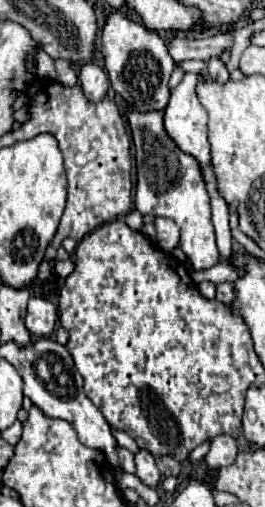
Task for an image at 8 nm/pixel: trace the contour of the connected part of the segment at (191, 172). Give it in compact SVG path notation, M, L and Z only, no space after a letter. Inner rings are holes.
M134 109L128 111L128 123L134 137L136 147L136 195L134 205L136 209L146 215L162 215L176 221L182 231L180 249L190 261L190 271L204 271L218 263L218 249L214 227L210 219L210 197L204 185L202 171L194 157L182 153L174 141L166 135L162 127L162 113L138 113Z

